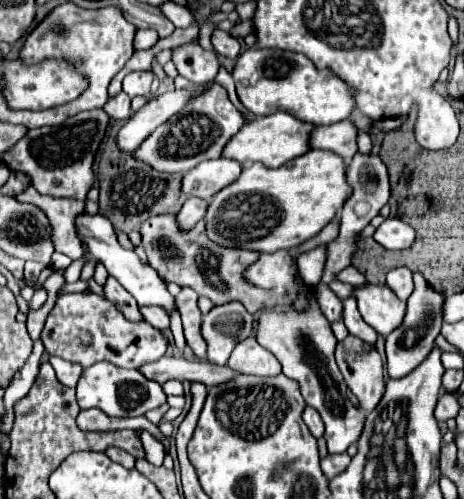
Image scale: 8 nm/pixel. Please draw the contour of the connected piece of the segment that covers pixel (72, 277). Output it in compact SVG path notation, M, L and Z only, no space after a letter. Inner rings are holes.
M85 258L75 260L69 267L64 270L64 278L67 283L73 283L80 279L80 274L83 266L85 265Z

